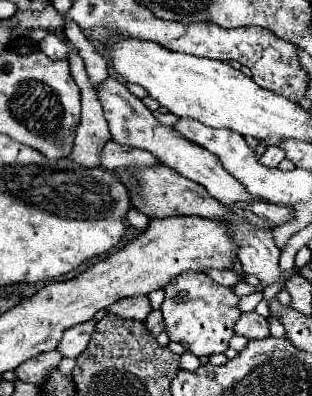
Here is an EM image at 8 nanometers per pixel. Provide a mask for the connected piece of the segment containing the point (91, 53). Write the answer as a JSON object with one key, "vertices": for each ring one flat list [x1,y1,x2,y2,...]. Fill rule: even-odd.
{"vertices":[[67,22,65,38,69,44,77,48,79,56,83,58,91,84,97,86,99,82,103,82,109,76,109,68,107,68,107,58,99,52,99,48,91,40,87,40,83,32,79,32,79,26,75,26,73,22]]}

